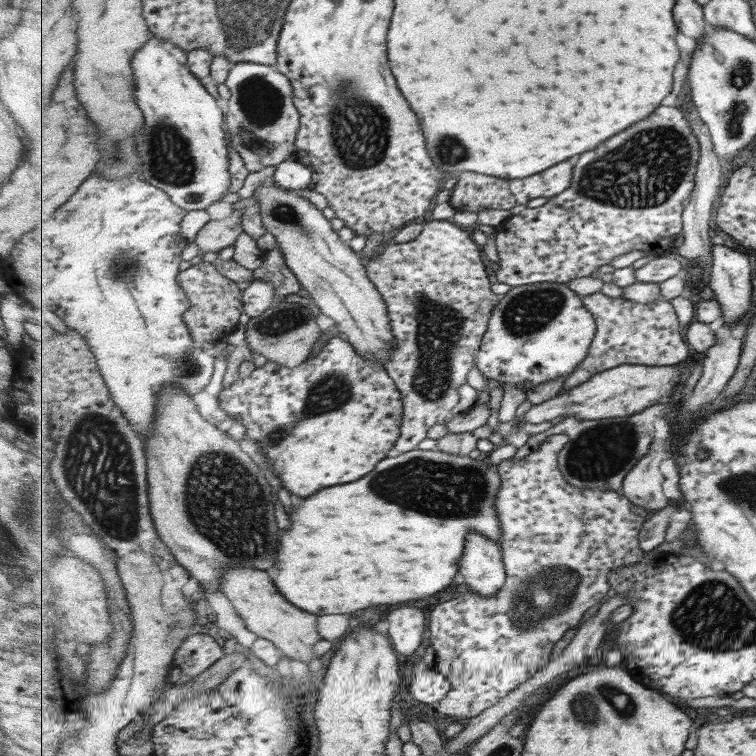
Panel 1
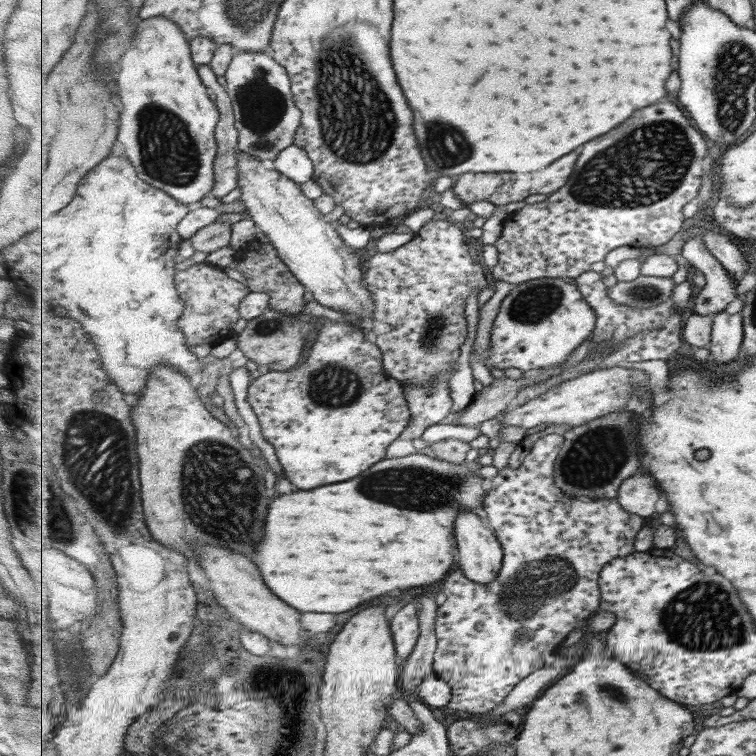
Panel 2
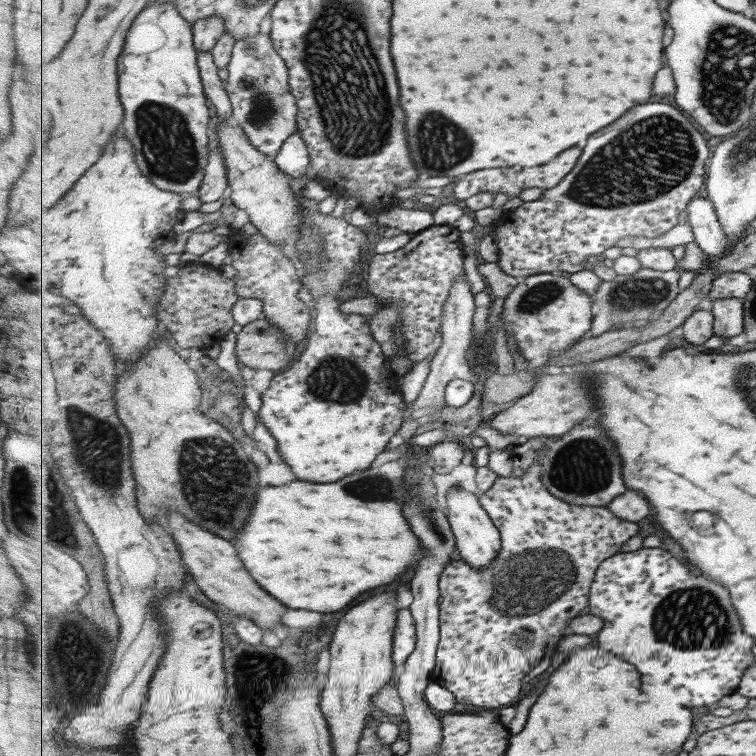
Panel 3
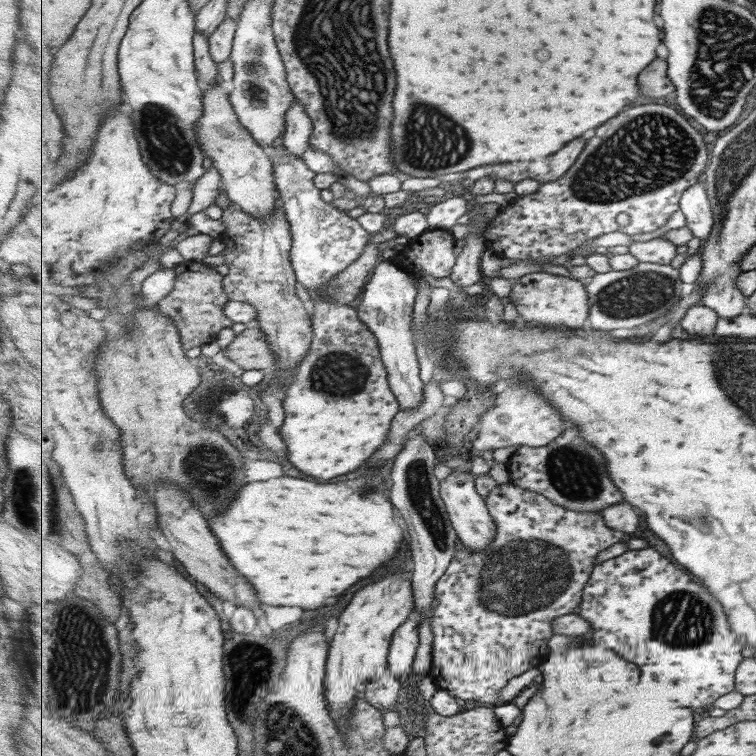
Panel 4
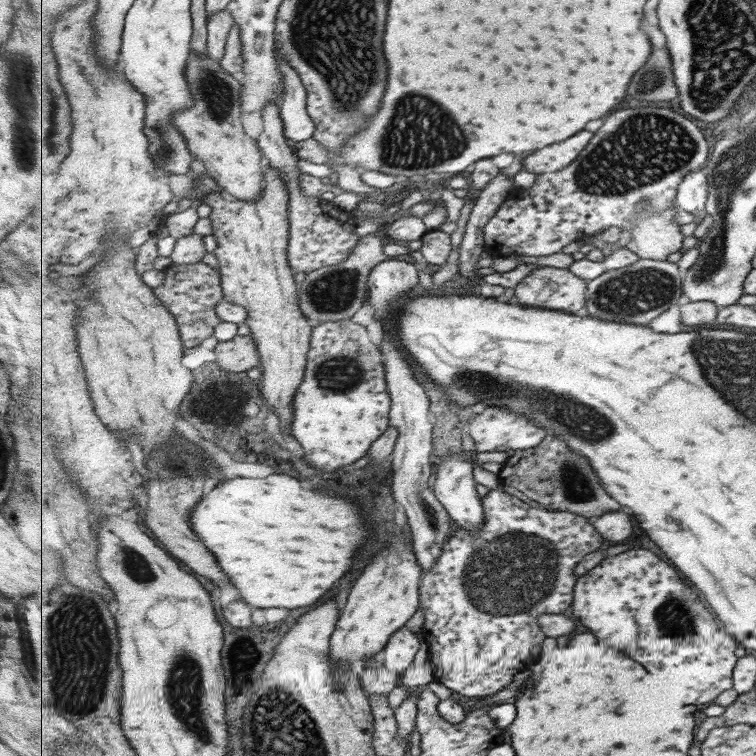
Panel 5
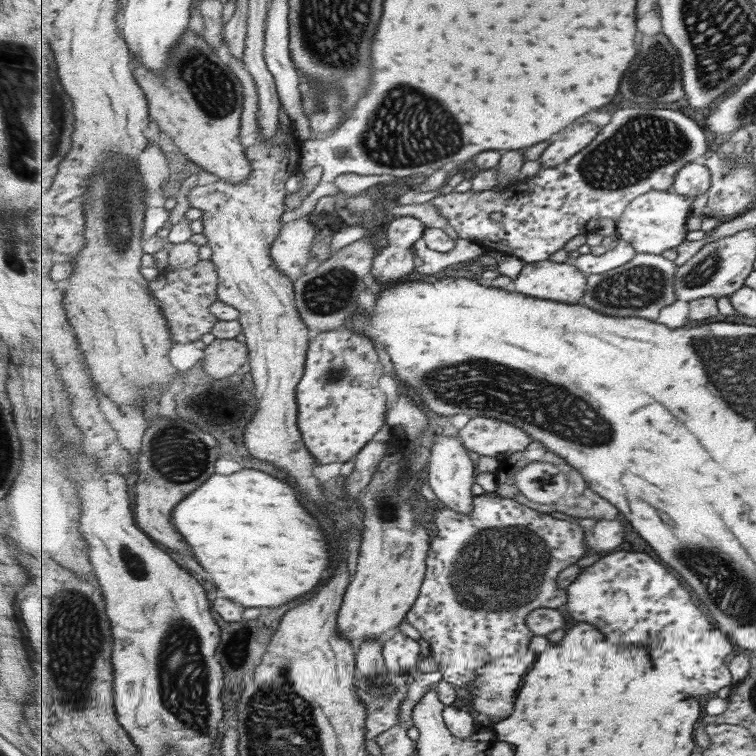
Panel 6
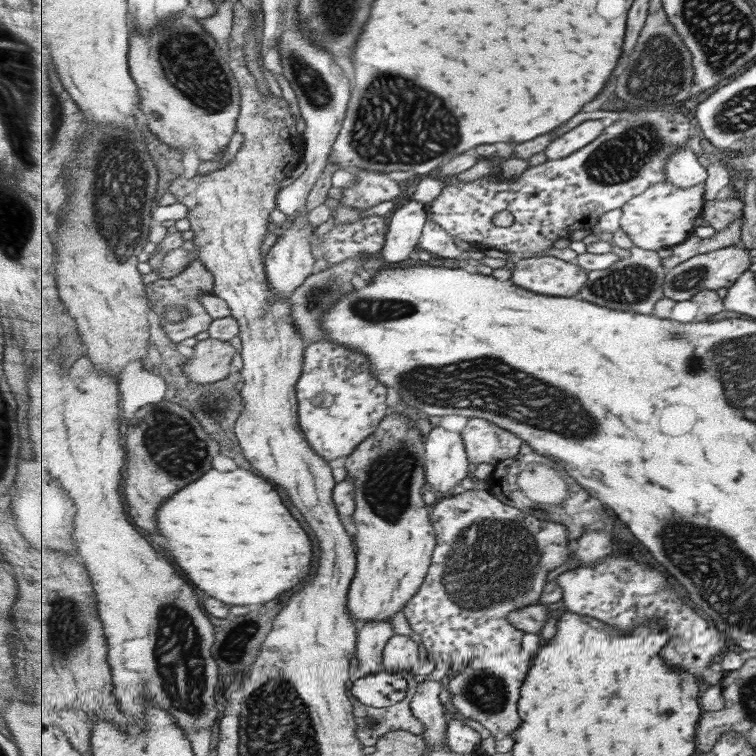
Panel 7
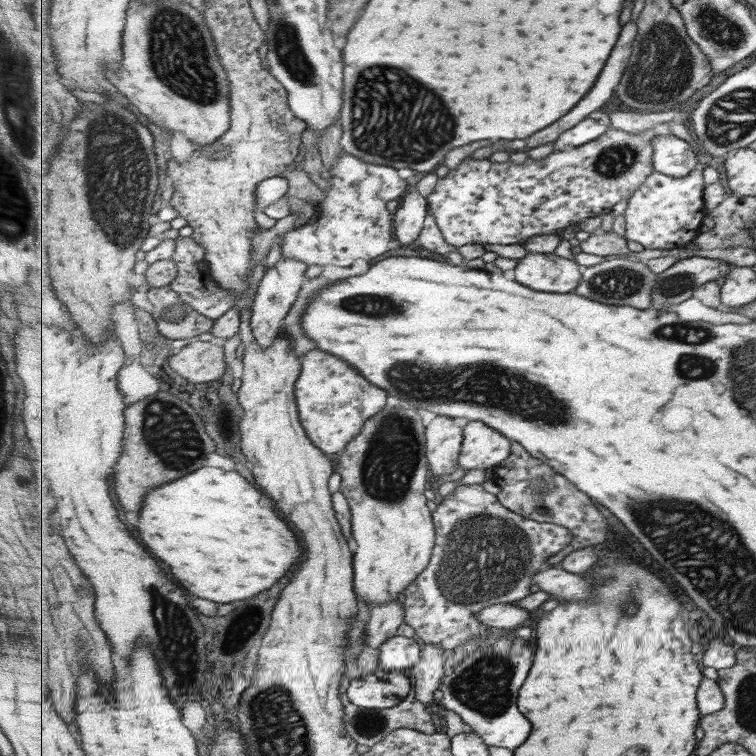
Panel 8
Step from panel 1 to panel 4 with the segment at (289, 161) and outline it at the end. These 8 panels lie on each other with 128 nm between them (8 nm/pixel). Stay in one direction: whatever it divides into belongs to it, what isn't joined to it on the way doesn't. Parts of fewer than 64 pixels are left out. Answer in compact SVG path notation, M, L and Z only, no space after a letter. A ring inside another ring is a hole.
M295 98L289 112L286 114L286 132L283 143L292 155L302 157L310 147L310 138L314 132L313 119L307 114L304 104Z

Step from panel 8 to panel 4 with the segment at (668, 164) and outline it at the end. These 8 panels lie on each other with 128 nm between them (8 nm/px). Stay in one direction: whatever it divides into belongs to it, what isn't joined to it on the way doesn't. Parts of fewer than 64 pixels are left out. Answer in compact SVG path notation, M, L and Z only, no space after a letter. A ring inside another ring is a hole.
M698 182L683 193L680 210L686 214L687 227L695 238L706 243L714 232L715 219L705 183Z

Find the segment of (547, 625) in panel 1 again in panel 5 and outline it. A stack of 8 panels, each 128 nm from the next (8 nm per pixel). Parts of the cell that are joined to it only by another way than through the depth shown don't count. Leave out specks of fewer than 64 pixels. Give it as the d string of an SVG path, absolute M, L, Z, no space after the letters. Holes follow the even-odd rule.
M501 488L493 489L482 497L482 500L483 507L485 507L484 525L479 530L470 531L454 522L452 535L443 545L439 560L422 577L422 588L420 589L422 602L420 608L424 608L422 610L424 611L424 623L422 624L421 632L430 644L430 659L435 665L434 678L451 691L469 698L485 698L499 692L499 690L513 682L514 674L527 668L527 664L531 664L531 656L533 656L535 662L539 660L539 656L544 650L541 649L541 644L543 644L543 640L547 638L547 635L546 632L543 632L538 622L538 616L540 614L561 614L561 612L565 612L569 606L574 604L574 588L578 584L579 578L574 573L576 566L587 554L601 550L608 544L598 531L597 526L585 515L578 515L577 513L563 510L549 510L545 507L541 507L541 509L533 508L531 504L519 500L517 496L507 494Z

